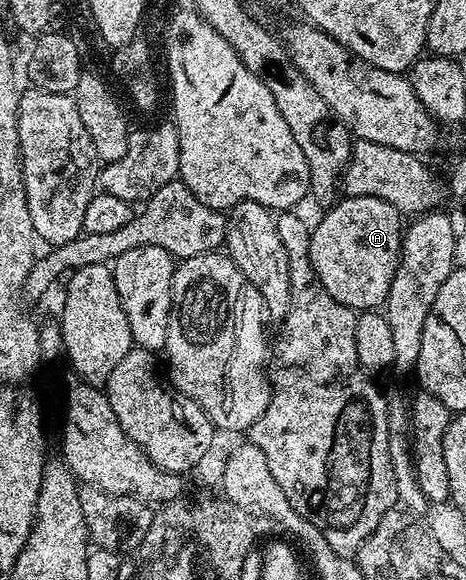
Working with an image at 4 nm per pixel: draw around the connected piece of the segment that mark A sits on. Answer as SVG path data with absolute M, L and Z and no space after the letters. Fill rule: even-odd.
M347 196L330 205L327 212L311 228L309 238L309 254L315 276L341 302L341 306L349 306L356 310L379 310L387 303L389 286L393 282L393 274L399 265L399 256L403 252L404 217L389 202L372 196Z

